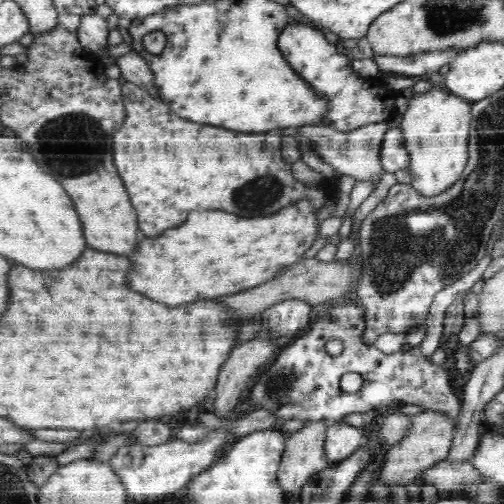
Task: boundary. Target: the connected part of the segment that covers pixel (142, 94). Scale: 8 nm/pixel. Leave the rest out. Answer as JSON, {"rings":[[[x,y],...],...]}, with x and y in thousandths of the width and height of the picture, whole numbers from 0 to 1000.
{"rings":[[[256,161],[240,171],[240,185],[252,234],[238,258],[226,264],[224,315],[274,425],[282,464],[321,464],[341,448],[357,448],[377,417],[448,417],[480,433],[504,433],[544,425],[563,409],[579,409],[595,397],[609,397],[627,425],[643,425],[643,417],[675,417],[675,385],[651,367],[649,357],[603,361],[595,345],[583,345],[587,329],[579,329],[579,323],[558,310],[560,278],[548,270],[552,262],[480,266],[373,242],[341,222],[325,200],[310,196],[282,173]]]}

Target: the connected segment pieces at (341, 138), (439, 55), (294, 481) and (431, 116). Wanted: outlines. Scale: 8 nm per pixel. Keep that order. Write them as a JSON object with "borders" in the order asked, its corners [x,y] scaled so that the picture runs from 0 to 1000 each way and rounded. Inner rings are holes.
{"borders":[[[[762,240],[728,246],[712,256],[685,264],[641,246],[635,250],[607,246],[607,250],[591,250],[589,262],[621,282],[625,304],[631,306],[629,315],[653,323],[667,341],[687,349],[700,349],[704,357],[714,357],[714,361],[740,357],[748,371],[762,341],[754,321],[754,294],[758,294],[758,278],[762,278],[768,254],[768,240]]],[[[885,99],[885,103],[833,105],[808,113],[742,107],[740,119],[758,145],[786,143],[806,153],[821,153],[869,143],[877,131],[895,127],[907,105],[903,99]]],[[[643,831],[611,835],[605,847],[573,861],[565,871],[550,948],[565,984],[577,992],[581,990],[583,996],[587,996],[589,982],[595,978],[599,964],[611,956],[619,942],[657,925],[649,899],[643,893],[653,841],[655,837]]],[[[861,171],[847,185],[813,194],[794,252],[813,312],[813,365],[829,385],[857,393],[909,361],[929,321],[933,208],[925,196],[889,183],[877,171]]]]}

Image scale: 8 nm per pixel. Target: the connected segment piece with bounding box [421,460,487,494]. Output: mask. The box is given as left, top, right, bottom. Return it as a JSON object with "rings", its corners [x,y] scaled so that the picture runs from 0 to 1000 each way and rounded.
{"rings":[[[881,913],[845,929],[835,954],[861,962],[871,972],[871,980],[885,980],[885,976],[897,976],[897,972],[911,972],[917,958],[962,956],[966,952],[938,929],[935,913],[913,921],[897,921],[889,913]]]}

